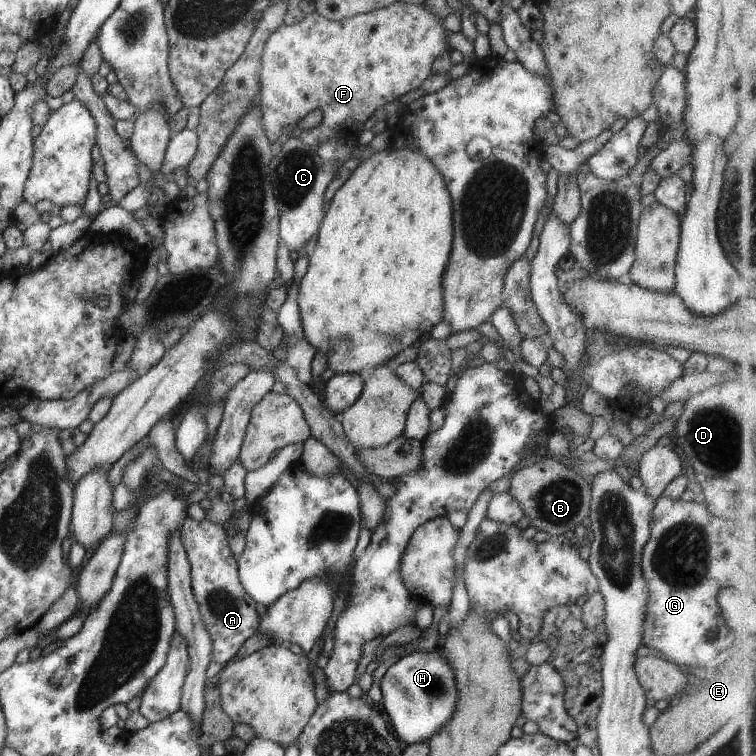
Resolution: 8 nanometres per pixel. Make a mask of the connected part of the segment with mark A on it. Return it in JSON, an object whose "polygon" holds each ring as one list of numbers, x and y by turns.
{"polygon":[[187,516,180,528,180,540,190,565,190,590,211,640,210,662,223,666,256,632,260,618,255,611,255,602,239,583,236,558,229,549,225,530,207,518,197,522]]}

